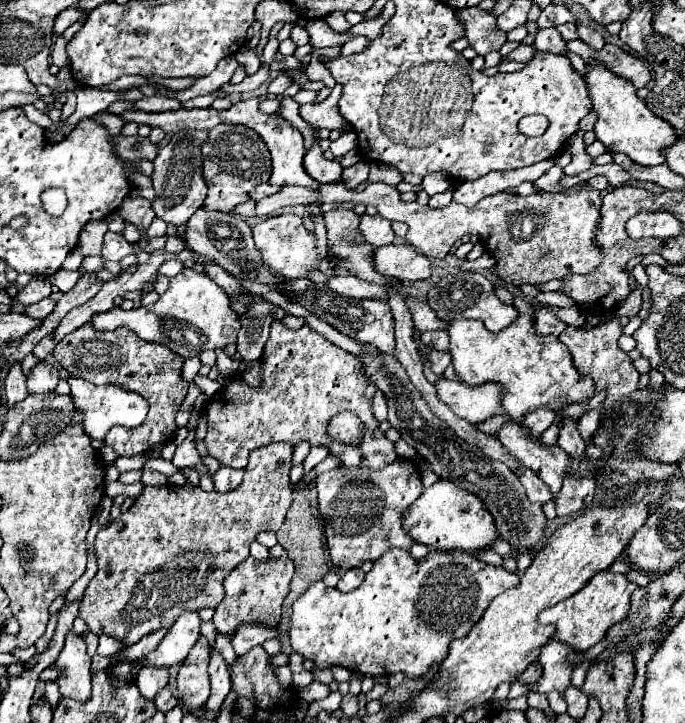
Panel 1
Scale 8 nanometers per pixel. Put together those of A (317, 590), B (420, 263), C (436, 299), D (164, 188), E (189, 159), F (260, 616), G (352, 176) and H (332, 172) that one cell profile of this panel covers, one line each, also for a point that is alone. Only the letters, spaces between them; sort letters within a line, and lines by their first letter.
A
B
C
D E
F
G
H

